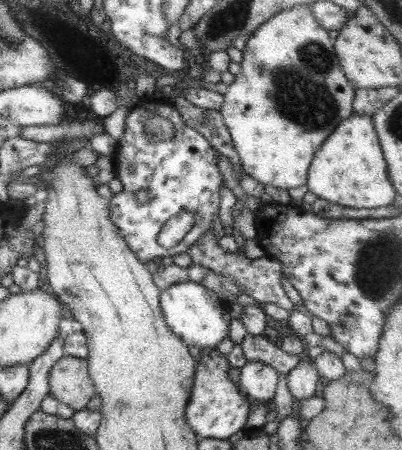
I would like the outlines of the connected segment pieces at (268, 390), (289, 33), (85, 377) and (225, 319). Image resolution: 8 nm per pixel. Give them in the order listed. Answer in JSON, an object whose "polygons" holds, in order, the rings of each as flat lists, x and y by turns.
{"polygons":[[[246,362,239,370,238,388,251,401,271,402,278,372,261,362]],[[311,3,297,4,269,17,248,35,239,67,241,71,234,75,233,82,222,94,223,104,218,111,229,131,242,170,257,183,270,184,282,194,288,188,306,184,313,153,341,120,353,114,354,89,338,65,334,39,330,39,327,30,313,18]],[[68,355,57,360,49,369,48,392,74,411,85,409,89,399,96,394,86,360]],[[187,280,171,284,160,291,159,306,169,330,187,346,193,345,200,350,213,348,228,336,230,317,226,304,200,283]]]}

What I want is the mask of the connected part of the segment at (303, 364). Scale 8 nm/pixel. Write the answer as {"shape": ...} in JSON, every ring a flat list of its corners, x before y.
{"shape":[[306,358,300,360,297,366,286,374,286,378,286,386,295,402,312,397,315,394,317,382,321,381,317,369]]}

